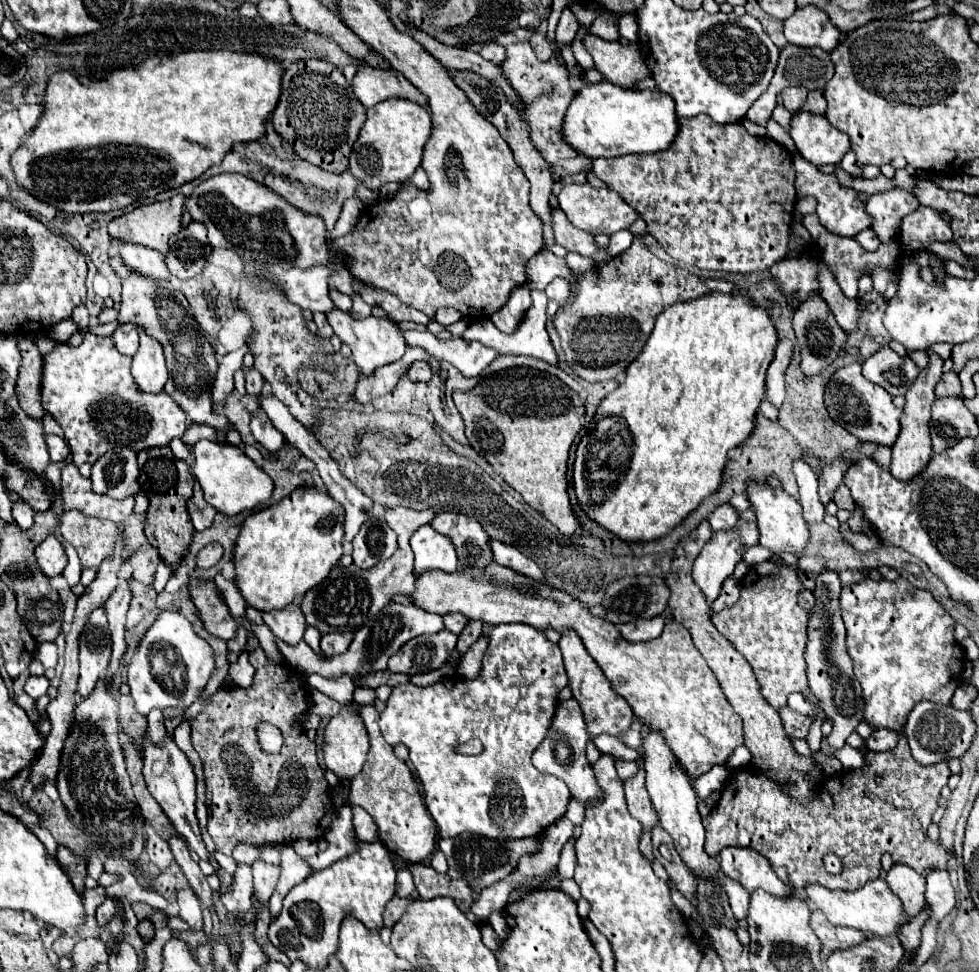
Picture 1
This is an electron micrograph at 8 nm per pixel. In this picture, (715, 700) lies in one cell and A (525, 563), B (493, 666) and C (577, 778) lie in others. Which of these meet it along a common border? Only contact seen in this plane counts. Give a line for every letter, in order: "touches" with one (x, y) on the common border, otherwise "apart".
A: touches (518, 572)
B: touches (517, 623)
C: apart

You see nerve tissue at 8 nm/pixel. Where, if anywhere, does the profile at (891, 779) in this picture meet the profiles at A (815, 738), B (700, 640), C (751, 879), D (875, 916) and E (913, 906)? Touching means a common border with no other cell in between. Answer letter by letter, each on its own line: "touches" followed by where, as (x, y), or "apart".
A: apart
B: touches (785, 786)
C: touches (766, 858)
D: touches (837, 888)
E: touches (911, 867)

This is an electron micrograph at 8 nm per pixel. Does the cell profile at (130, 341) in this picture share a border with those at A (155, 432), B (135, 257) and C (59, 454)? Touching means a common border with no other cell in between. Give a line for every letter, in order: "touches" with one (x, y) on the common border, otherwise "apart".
A: touches (116, 348)
B: apart
C: apart

